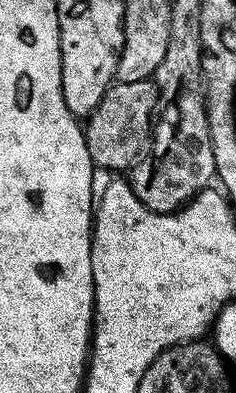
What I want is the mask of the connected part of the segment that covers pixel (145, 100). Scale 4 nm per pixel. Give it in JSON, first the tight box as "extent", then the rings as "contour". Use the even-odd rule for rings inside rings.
{"extent":[85,81,159,171],"contour":[[[116,81],[111,85],[105,92],[105,96],[101,96],[101,104],[97,104],[97,108],[85,122],[91,163],[100,170],[130,171],[148,149],[158,102],[159,91],[155,89],[154,81]]]}

